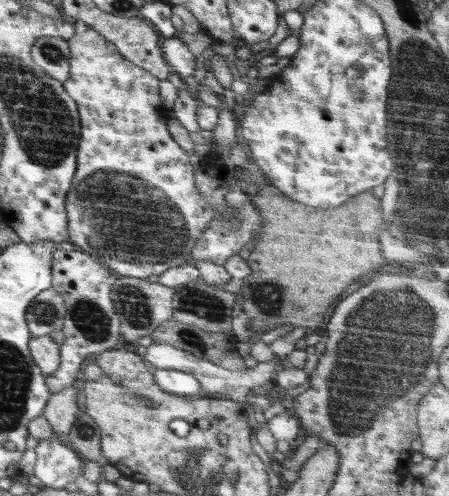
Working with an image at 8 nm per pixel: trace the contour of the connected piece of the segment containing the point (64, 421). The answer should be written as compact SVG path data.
M68 386L62 392L51 394L51 400L48 401L46 408L43 410L43 416L48 421L48 424L52 426L56 438L65 441L65 444L68 444L67 438L70 435L72 423L74 423L78 411L82 409L76 403L78 394L74 389L76 387Z

